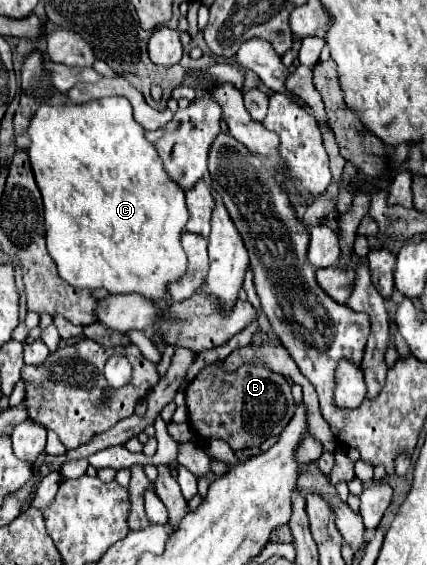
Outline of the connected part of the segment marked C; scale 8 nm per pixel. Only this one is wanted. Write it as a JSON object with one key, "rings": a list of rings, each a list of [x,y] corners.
{"rings":[[[109,96],[101,98],[99,102],[87,102],[83,106],[73,106],[73,104],[63,104],[63,106],[49,106],[43,104],[35,112],[31,124],[29,124],[29,136],[31,136],[31,146],[29,146],[29,160],[31,168],[37,180],[37,186],[43,196],[43,214],[45,214],[45,238],[47,238],[47,250],[51,258],[57,264],[59,276],[75,286],[75,288],[105,288],[109,294],[141,294],[143,298],[149,298],[151,302],[159,302],[167,298],[167,286],[171,282],[177,282],[185,270],[187,270],[187,256],[181,248],[179,236],[185,232],[187,224],[187,208],[185,208],[185,194],[183,188],[165,172],[163,162],[151,142],[145,140],[145,130],[135,122],[131,104],[127,98],[121,96]]]}

